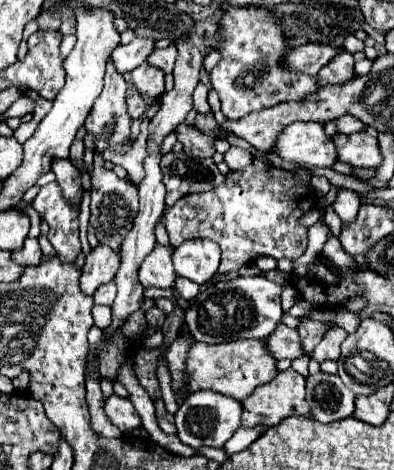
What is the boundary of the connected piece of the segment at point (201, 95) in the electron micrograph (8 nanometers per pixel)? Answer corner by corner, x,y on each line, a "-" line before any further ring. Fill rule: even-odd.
197,84
197,88
195,88
195,92
193,92
193,108
197,110
197,114
209,114
211,110
209,110
209,104
207,104
207,92
209,92
209,88
205,86
205,84

